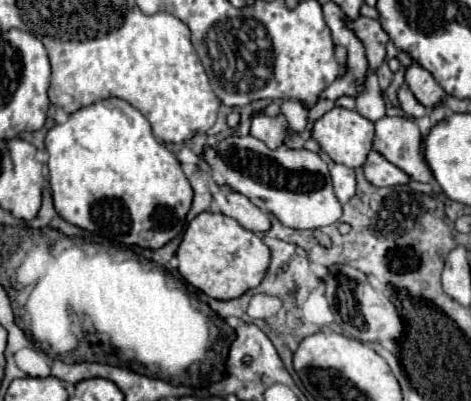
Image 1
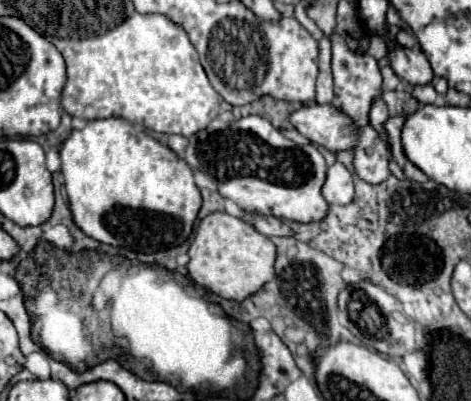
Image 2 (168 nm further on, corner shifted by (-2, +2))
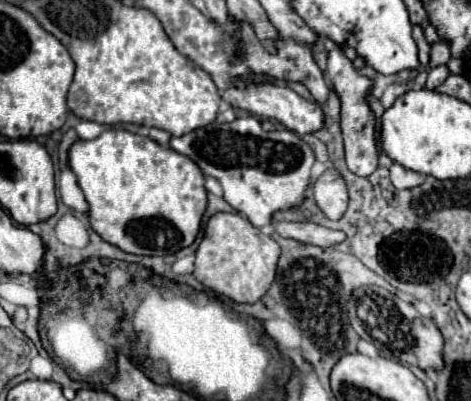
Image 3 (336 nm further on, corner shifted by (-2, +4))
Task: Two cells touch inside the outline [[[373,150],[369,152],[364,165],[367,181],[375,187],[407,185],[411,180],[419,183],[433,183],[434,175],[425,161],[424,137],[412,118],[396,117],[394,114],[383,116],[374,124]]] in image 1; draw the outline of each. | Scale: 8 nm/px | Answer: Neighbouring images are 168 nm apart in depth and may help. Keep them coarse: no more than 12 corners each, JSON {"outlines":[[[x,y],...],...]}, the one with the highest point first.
{"outlines":[[[383,116],[374,151],[413,181],[433,183],[412,118]],[[374,150],[362,167],[375,187],[407,185],[405,171]]]}

